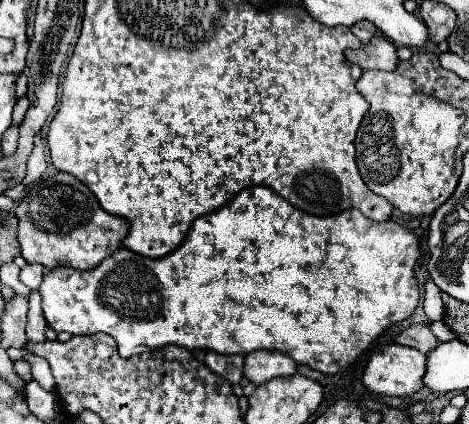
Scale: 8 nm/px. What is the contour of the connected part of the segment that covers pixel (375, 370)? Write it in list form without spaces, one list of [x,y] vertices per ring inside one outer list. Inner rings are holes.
[[[390,344],[370,356],[364,376],[362,376],[362,384],[374,394],[402,398],[402,396],[412,396],[422,388],[424,374],[426,374],[426,356],[424,354],[418,354],[416,350],[410,350],[410,348],[404,348],[398,344]]]

